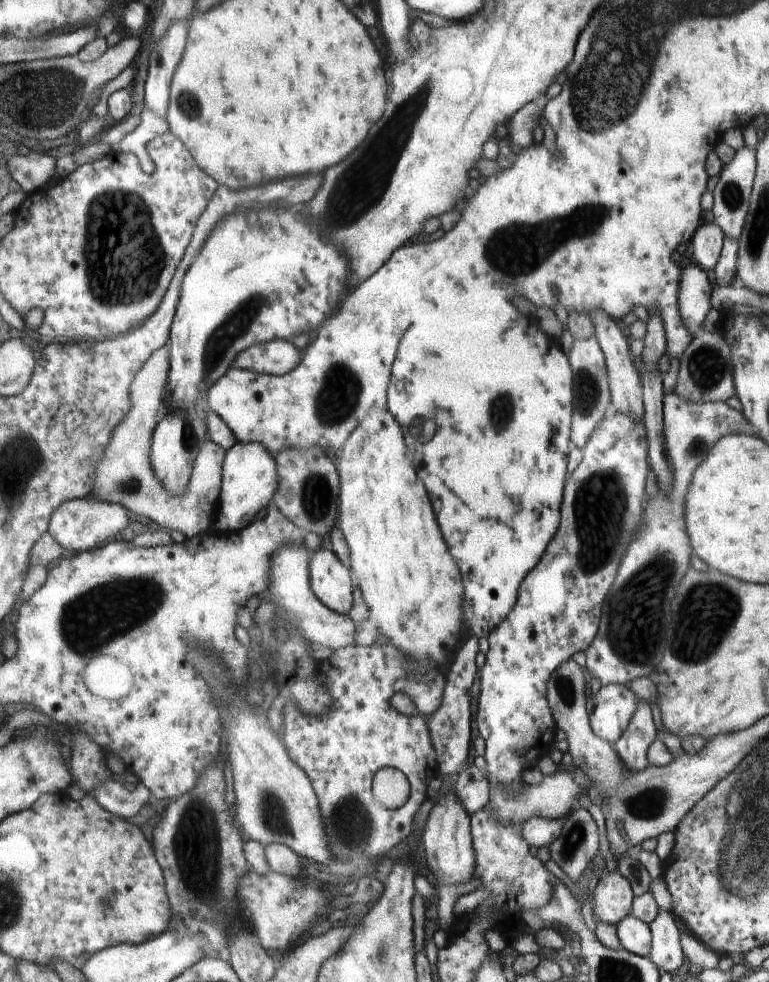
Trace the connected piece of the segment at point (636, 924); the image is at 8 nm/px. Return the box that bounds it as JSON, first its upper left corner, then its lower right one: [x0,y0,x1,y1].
[617,916,652,958]

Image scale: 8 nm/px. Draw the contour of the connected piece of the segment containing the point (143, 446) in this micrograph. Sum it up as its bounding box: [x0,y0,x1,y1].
[94,343,227,538]

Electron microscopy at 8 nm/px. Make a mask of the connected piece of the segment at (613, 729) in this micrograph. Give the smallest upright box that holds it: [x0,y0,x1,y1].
[592,685,638,744]

